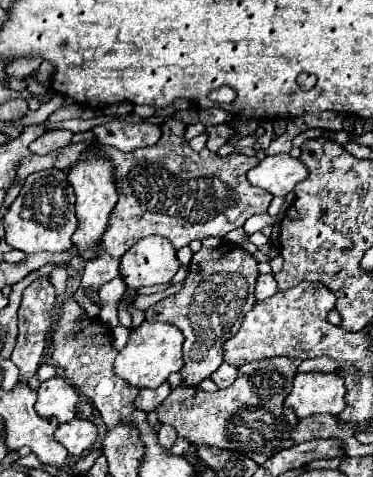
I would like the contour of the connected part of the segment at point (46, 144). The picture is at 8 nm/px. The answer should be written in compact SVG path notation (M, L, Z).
M46 131L42 137L38 137L36 141L30 143L30 151L36 155L46 155L58 147L66 147L70 143L72 133L70 131Z

